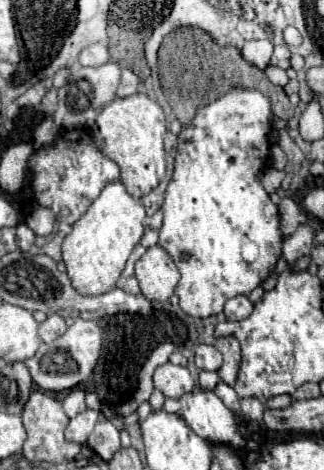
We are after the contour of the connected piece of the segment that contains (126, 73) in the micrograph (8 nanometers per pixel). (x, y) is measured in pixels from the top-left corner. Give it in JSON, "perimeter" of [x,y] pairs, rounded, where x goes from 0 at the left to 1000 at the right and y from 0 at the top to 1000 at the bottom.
{"perimeter":[[[380,147],[373,151],[373,181],[361,189],[361,202],[367,206],[392,206],[392,202],[410,202],[429,185],[429,164],[404,151],[404,147]]]}

